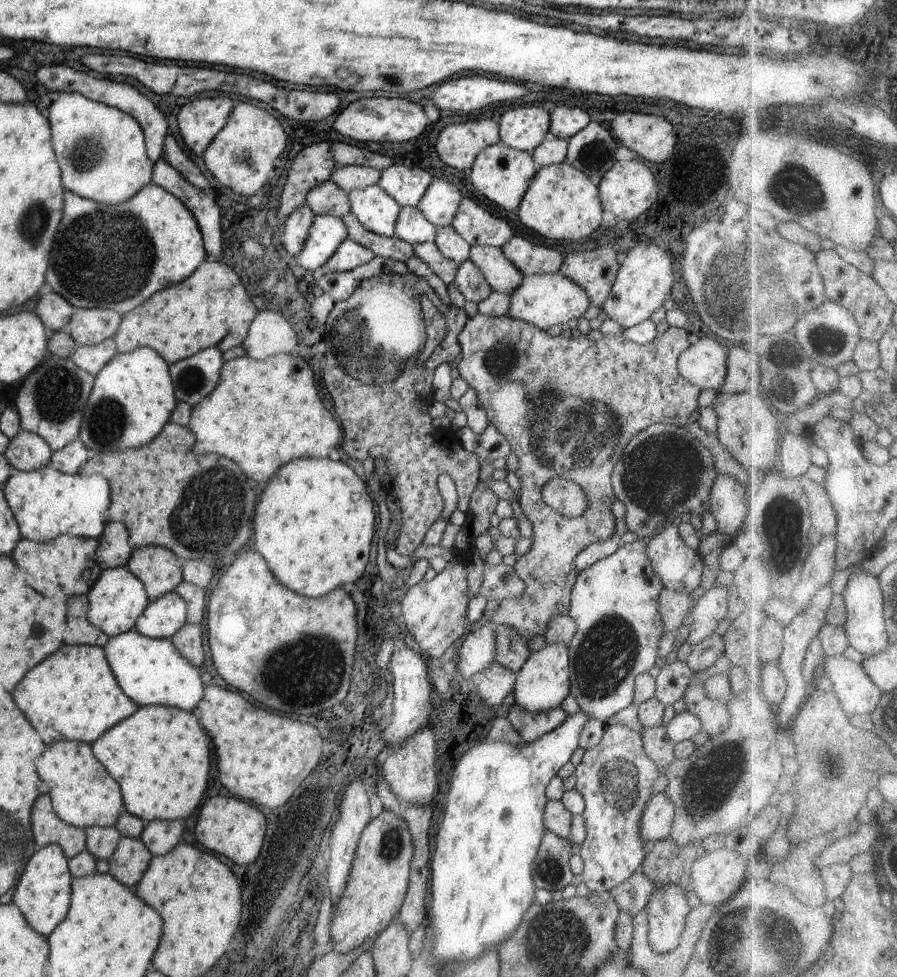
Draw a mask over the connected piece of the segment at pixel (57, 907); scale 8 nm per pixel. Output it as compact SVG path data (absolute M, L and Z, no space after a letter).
M50 844L39 847L24 865L24 872L21 872L13 888L12 903L20 909L32 930L48 938L69 914L73 880L69 870L69 860L60 846Z

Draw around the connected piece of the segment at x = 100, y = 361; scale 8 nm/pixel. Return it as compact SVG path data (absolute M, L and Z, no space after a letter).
M110 337L95 345L77 347L69 359L78 368L89 372L92 376L96 376L117 353L114 339Z

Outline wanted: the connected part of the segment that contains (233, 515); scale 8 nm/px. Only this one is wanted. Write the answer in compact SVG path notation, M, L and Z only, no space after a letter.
M169 422L164 424L164 430L160 436L156 436L152 442L140 446L140 448L128 448L128 450L118 450L118 452L96 452L90 460L87 460L83 466L80 466L78 473L81 475L102 475L108 481L110 487L110 506L105 512L107 522L120 521L129 532L129 541L133 549L142 548L142 546L164 546L172 550L176 556L182 558L185 562L188 560L198 560L206 565L216 567L214 562L224 562L220 566L229 566L238 556L239 552L246 548L246 543L250 540L253 532L253 518L256 506L256 494L254 488L250 486L248 478L242 474L242 470L228 458L216 456L216 454L205 454L204 456L194 456L192 446L194 446L194 435L187 426L180 426Z

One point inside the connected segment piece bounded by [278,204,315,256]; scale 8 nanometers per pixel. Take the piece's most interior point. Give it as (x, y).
(294, 232)

